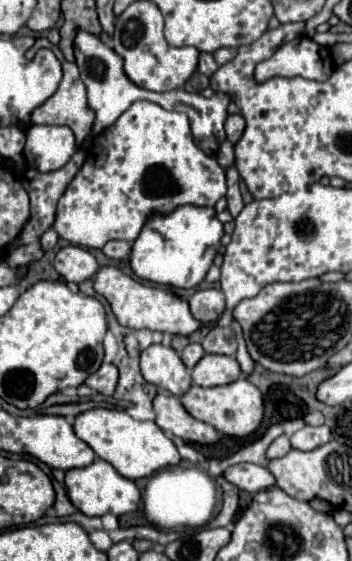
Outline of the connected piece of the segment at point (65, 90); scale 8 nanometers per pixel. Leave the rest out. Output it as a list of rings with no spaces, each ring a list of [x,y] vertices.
[[[37,38],[37,40],[35,40],[35,44],[27,50],[26,57],[31,60],[39,48],[49,48],[49,50],[53,50],[53,52],[59,56],[59,60],[63,62],[63,82],[59,84],[59,88],[57,88],[55,96],[51,96],[51,100],[47,100],[47,104],[43,104],[43,108],[37,108],[37,110],[33,112],[31,122],[33,122],[33,124],[63,124],[63,126],[69,126],[69,128],[73,130],[75,138],[77,138],[77,144],[83,144],[83,140],[85,140],[85,138],[89,136],[89,132],[91,132],[91,126],[93,126],[95,114],[93,114],[93,112],[91,112],[91,108],[87,106],[85,86],[83,86],[83,82],[79,80],[77,64],[67,62],[67,60],[63,58],[61,50],[59,50],[57,46],[53,46],[53,44],[49,44],[49,40],[47,40],[47,38]]]

